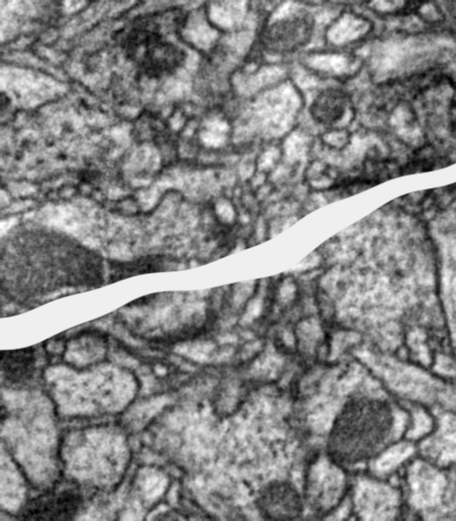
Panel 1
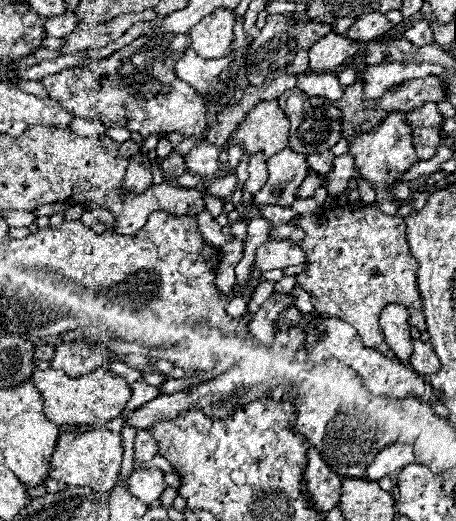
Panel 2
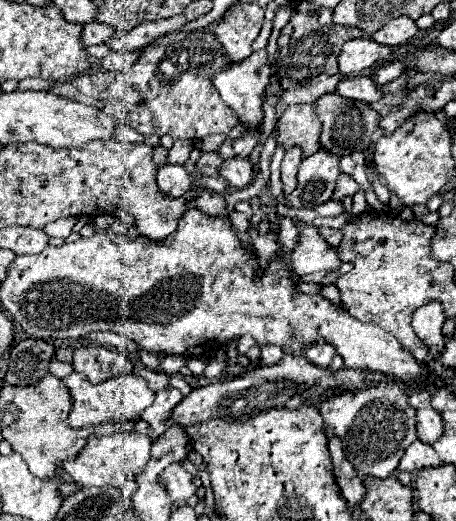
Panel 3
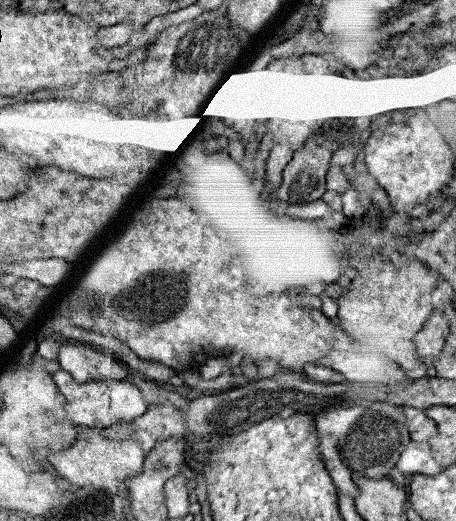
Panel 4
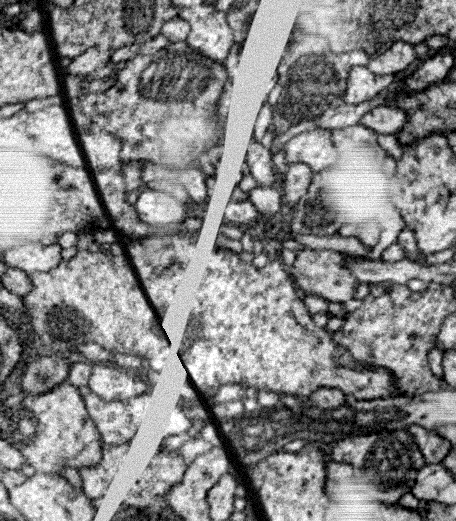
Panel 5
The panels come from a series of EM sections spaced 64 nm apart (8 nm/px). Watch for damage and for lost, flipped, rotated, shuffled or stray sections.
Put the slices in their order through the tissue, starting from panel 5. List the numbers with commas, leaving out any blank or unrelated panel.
5, 4, 3, 2, 1

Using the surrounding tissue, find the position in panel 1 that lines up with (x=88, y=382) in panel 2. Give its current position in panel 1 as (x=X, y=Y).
(x=97, y=376)

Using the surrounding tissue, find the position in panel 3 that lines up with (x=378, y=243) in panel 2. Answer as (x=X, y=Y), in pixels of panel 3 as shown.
(x=409, y=248)

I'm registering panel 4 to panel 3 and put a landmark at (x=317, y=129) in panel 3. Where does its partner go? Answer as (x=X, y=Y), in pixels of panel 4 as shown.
(x=303, y=131)

